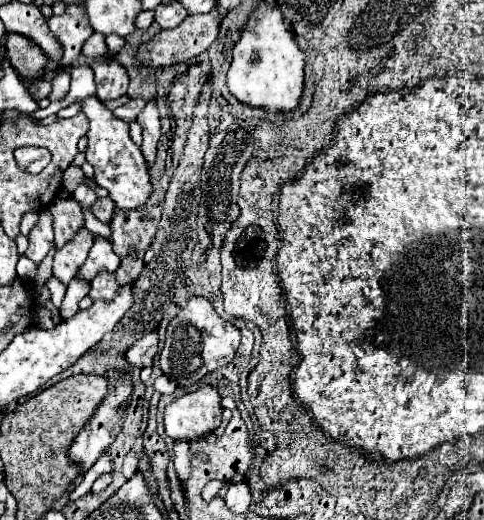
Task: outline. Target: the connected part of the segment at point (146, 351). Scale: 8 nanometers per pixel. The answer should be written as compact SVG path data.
M155 329L155 331L151 331L151 333L143 335L141 339L137 339L137 341L133 343L133 347L125 353L125 359L127 359L131 365L139 367L139 369L151 367L151 361L153 361L155 353L157 353L157 343L159 343L159 335L157 335L157 329Z

